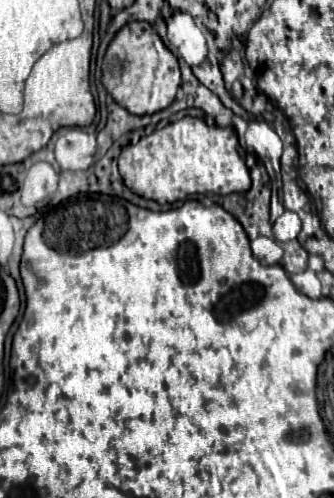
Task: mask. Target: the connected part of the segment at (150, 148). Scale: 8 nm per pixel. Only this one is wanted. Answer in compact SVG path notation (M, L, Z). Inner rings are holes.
M185 116L149 136L135 146L129 144L119 156L119 172L125 186L159 204L173 204L189 194L233 194L247 192L251 186L249 170L241 156L237 132L233 126L207 126L201 118Z

